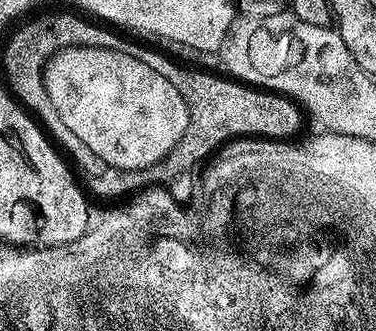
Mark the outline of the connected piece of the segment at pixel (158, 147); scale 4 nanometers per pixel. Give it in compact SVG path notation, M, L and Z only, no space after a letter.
M71 45L47 58L42 76L44 90L46 95L50 95L50 103L54 103L54 111L58 111L58 119L62 119L62 123L66 123L66 127L70 127L70 131L78 135L78 139L82 139L82 143L86 143L86 147L94 151L105 166L129 171L156 165L168 157L187 131L188 113L180 92L173 87L170 79L162 79L158 71L146 67L146 63L134 55L103 47Z

